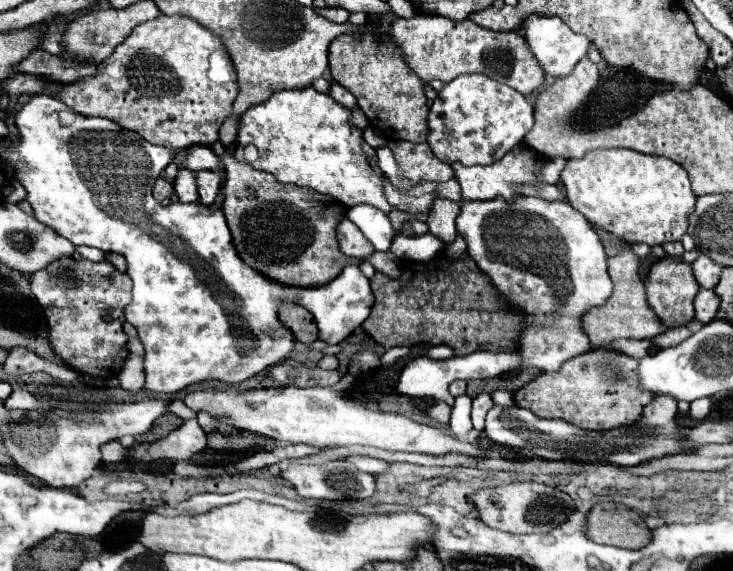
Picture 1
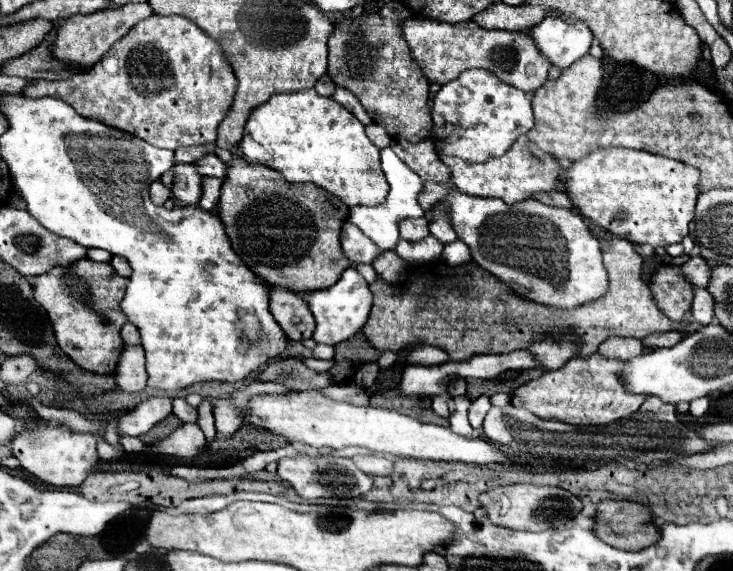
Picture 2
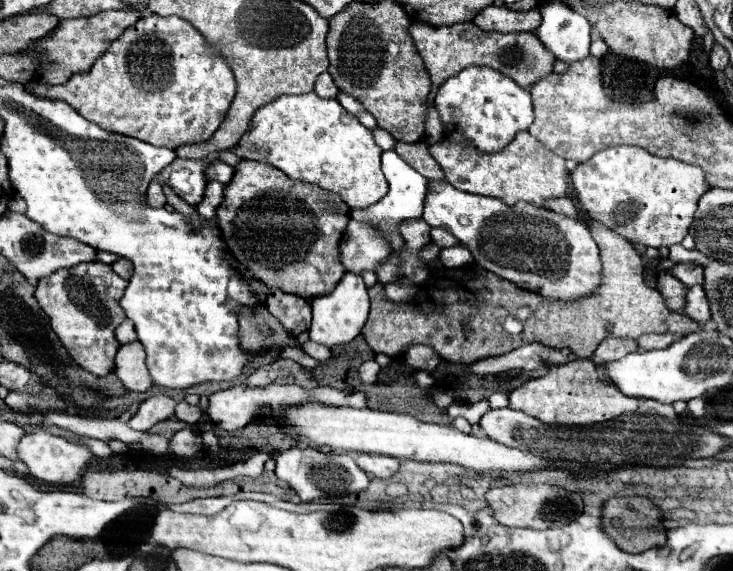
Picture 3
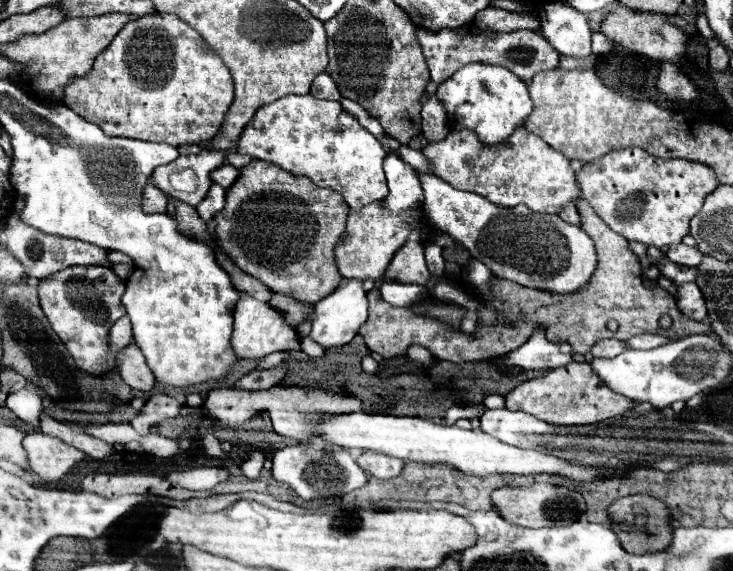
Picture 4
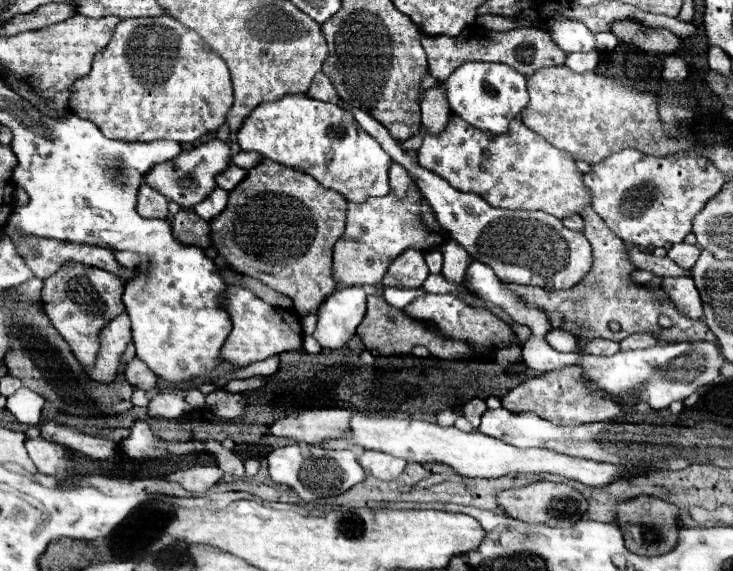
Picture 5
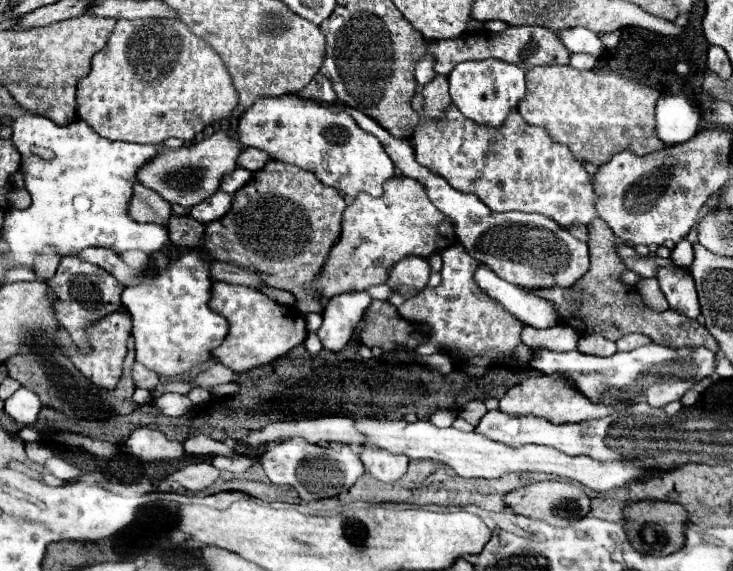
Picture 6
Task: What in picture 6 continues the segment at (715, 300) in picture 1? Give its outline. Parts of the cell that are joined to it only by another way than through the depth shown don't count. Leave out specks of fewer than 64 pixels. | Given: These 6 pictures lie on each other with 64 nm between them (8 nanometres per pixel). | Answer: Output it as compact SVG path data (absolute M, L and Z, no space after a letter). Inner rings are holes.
M660 266L656 278L658 278L660 290L664 292L672 310L676 310L688 318L698 318L700 306L698 306L694 280L692 280L692 274L688 268Z

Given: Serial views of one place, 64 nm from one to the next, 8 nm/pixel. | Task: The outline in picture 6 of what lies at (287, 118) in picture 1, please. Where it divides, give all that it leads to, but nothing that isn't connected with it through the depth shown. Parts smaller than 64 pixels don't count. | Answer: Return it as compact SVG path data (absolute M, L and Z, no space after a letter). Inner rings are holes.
M296 94L258 98L240 114L238 136L244 146L260 148L280 162L310 170L322 184L336 188L344 196L360 192L380 196L384 180L394 176L394 164L376 136L364 132L346 110L332 112L324 104L302 100Z

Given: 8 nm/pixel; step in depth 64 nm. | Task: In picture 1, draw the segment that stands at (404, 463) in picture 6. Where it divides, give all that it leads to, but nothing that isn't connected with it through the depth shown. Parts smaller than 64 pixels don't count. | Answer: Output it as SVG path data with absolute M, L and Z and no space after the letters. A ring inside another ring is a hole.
M350 456L348 460L350 460L358 470L368 472L368 474L372 474L372 476L384 474L384 472L390 468L388 462L378 460L378 458L370 458L370 456Z

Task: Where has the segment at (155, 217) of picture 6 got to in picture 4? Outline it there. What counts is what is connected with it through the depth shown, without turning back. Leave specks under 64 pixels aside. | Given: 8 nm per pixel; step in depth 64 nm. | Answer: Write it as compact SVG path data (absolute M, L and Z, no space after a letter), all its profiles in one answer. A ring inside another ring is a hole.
M148 182L142 192L142 212L160 214L160 212L166 212L166 204L168 204L168 196Z

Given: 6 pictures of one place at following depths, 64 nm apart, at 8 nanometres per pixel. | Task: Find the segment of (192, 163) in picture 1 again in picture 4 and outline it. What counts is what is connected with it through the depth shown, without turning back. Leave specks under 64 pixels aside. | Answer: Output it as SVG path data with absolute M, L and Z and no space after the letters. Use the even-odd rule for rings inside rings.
M224 164L224 166L220 166L218 170L212 172L212 180L214 180L216 184L220 184L222 188L232 186L238 176L240 176L240 170L234 168L234 166L230 166L230 164Z

